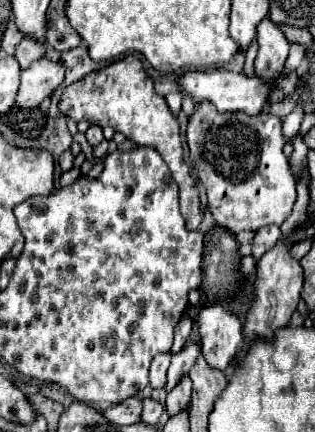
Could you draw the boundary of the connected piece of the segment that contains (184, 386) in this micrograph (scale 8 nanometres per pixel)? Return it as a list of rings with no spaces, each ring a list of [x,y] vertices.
[[[185,376],[169,394],[167,394],[167,414],[173,416],[185,408],[189,408],[191,402],[191,380],[189,376]]]

